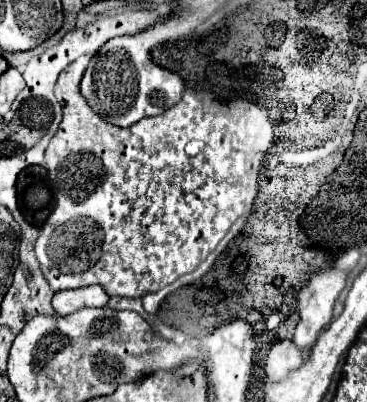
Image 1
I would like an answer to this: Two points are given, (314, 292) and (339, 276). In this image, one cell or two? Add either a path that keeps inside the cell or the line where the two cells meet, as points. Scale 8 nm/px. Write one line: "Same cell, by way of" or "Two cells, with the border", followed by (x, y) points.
Same cell, by way of (326, 281)

